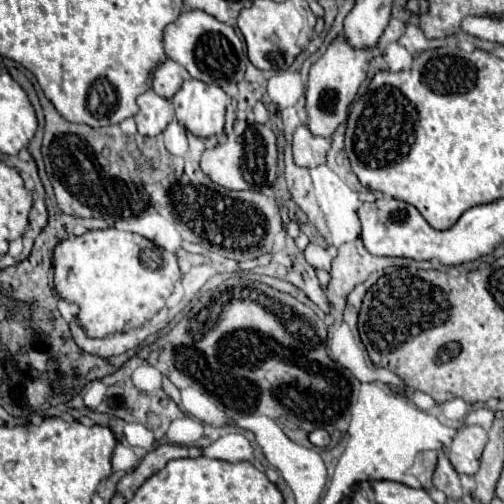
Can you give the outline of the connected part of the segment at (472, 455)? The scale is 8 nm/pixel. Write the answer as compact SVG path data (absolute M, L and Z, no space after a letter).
M466 425L458 429L446 455L452 467L462 475L474 475L480 465L480 455L488 443L488 433L480 425Z

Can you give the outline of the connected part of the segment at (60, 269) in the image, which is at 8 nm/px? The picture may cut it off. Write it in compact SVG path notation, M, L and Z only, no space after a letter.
M114 227L102 231L88 231L80 237L70 235L54 249L54 289L60 297L80 307L78 323L90 337L106 337L116 331L128 331L132 327L148 323L166 305L166 299L172 295L178 279L180 267L174 253L158 247L142 235L118 231Z

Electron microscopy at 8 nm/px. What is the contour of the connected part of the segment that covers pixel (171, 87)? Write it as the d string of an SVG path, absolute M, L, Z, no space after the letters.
M166 59L154 71L154 87L152 89L164 99L172 99L172 95L176 95L176 91L182 87L182 83L186 79L190 79L188 71L182 65L178 65L176 61Z

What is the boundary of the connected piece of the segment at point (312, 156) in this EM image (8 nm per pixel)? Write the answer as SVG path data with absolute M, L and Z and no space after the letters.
M306 125L294 131L294 141L292 141L294 163L300 167L312 169L322 165L326 161L328 147L330 147L330 139L320 139L318 135L312 135L312 131L308 131Z

